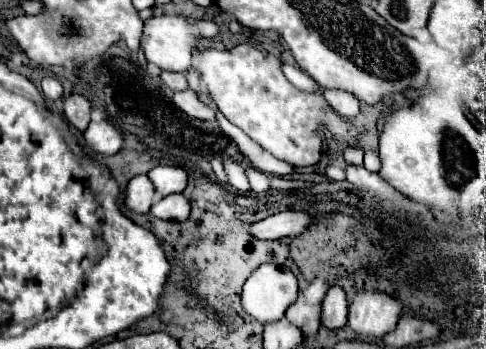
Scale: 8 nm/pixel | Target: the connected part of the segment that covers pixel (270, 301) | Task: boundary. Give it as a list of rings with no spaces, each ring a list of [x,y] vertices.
[[[262,264],[242,288],[242,308],[250,318],[268,326],[282,320],[286,308],[296,302],[296,296],[298,284],[290,270]]]

